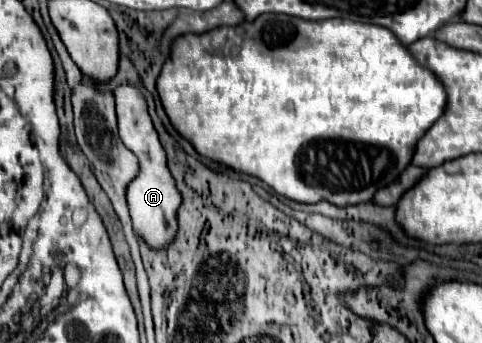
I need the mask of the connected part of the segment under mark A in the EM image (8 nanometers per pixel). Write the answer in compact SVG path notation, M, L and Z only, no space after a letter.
M121 85L115 91L115 105L117 105L117 119L119 119L119 137L141 161L139 177L127 187L127 201L129 201L129 211L133 219L133 229L141 239L145 239L145 243L149 243L149 247L165 249L169 247L169 243L173 243L173 239L177 239L177 231L179 231L177 209L181 207L181 193L173 183L173 175L167 167L165 151L159 143L157 131L151 123L151 117L147 113L147 105L141 93L135 87Z

